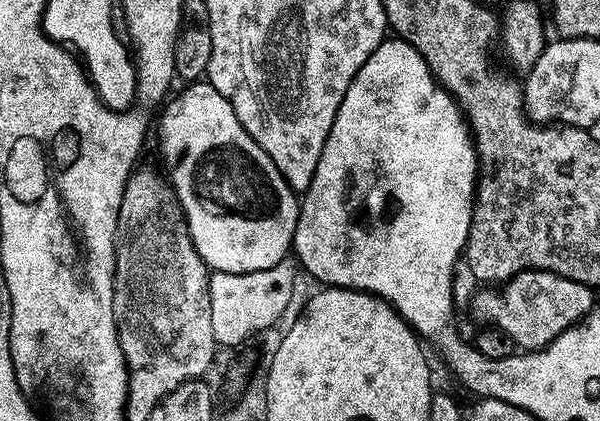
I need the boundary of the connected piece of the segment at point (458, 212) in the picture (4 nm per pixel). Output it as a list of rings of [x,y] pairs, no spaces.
[[[397,36],[387,37],[378,45],[376,52],[368,56],[360,72],[356,72],[352,84],[348,84],[344,100],[340,100],[336,120],[332,120],[332,128],[328,132],[328,138],[324,140],[310,187],[300,198],[292,254],[297,265],[301,269],[303,266],[323,287],[339,286],[349,290],[362,290],[366,294],[375,294],[377,298],[382,298],[410,325],[415,334],[421,336],[427,343],[430,341],[438,349],[439,356],[446,361],[447,368],[458,377],[458,382],[464,389],[471,390],[478,398],[500,400],[504,394],[502,390],[498,390],[499,363],[488,360],[488,356],[479,352],[467,339],[465,342],[464,339],[458,338],[456,331],[450,330],[450,321],[454,318],[454,265],[460,262],[466,248],[478,189],[478,172],[478,152],[474,148],[474,139],[466,115],[458,107],[454,97],[434,81],[428,64],[420,56],[420,52],[412,48],[412,44]]]

